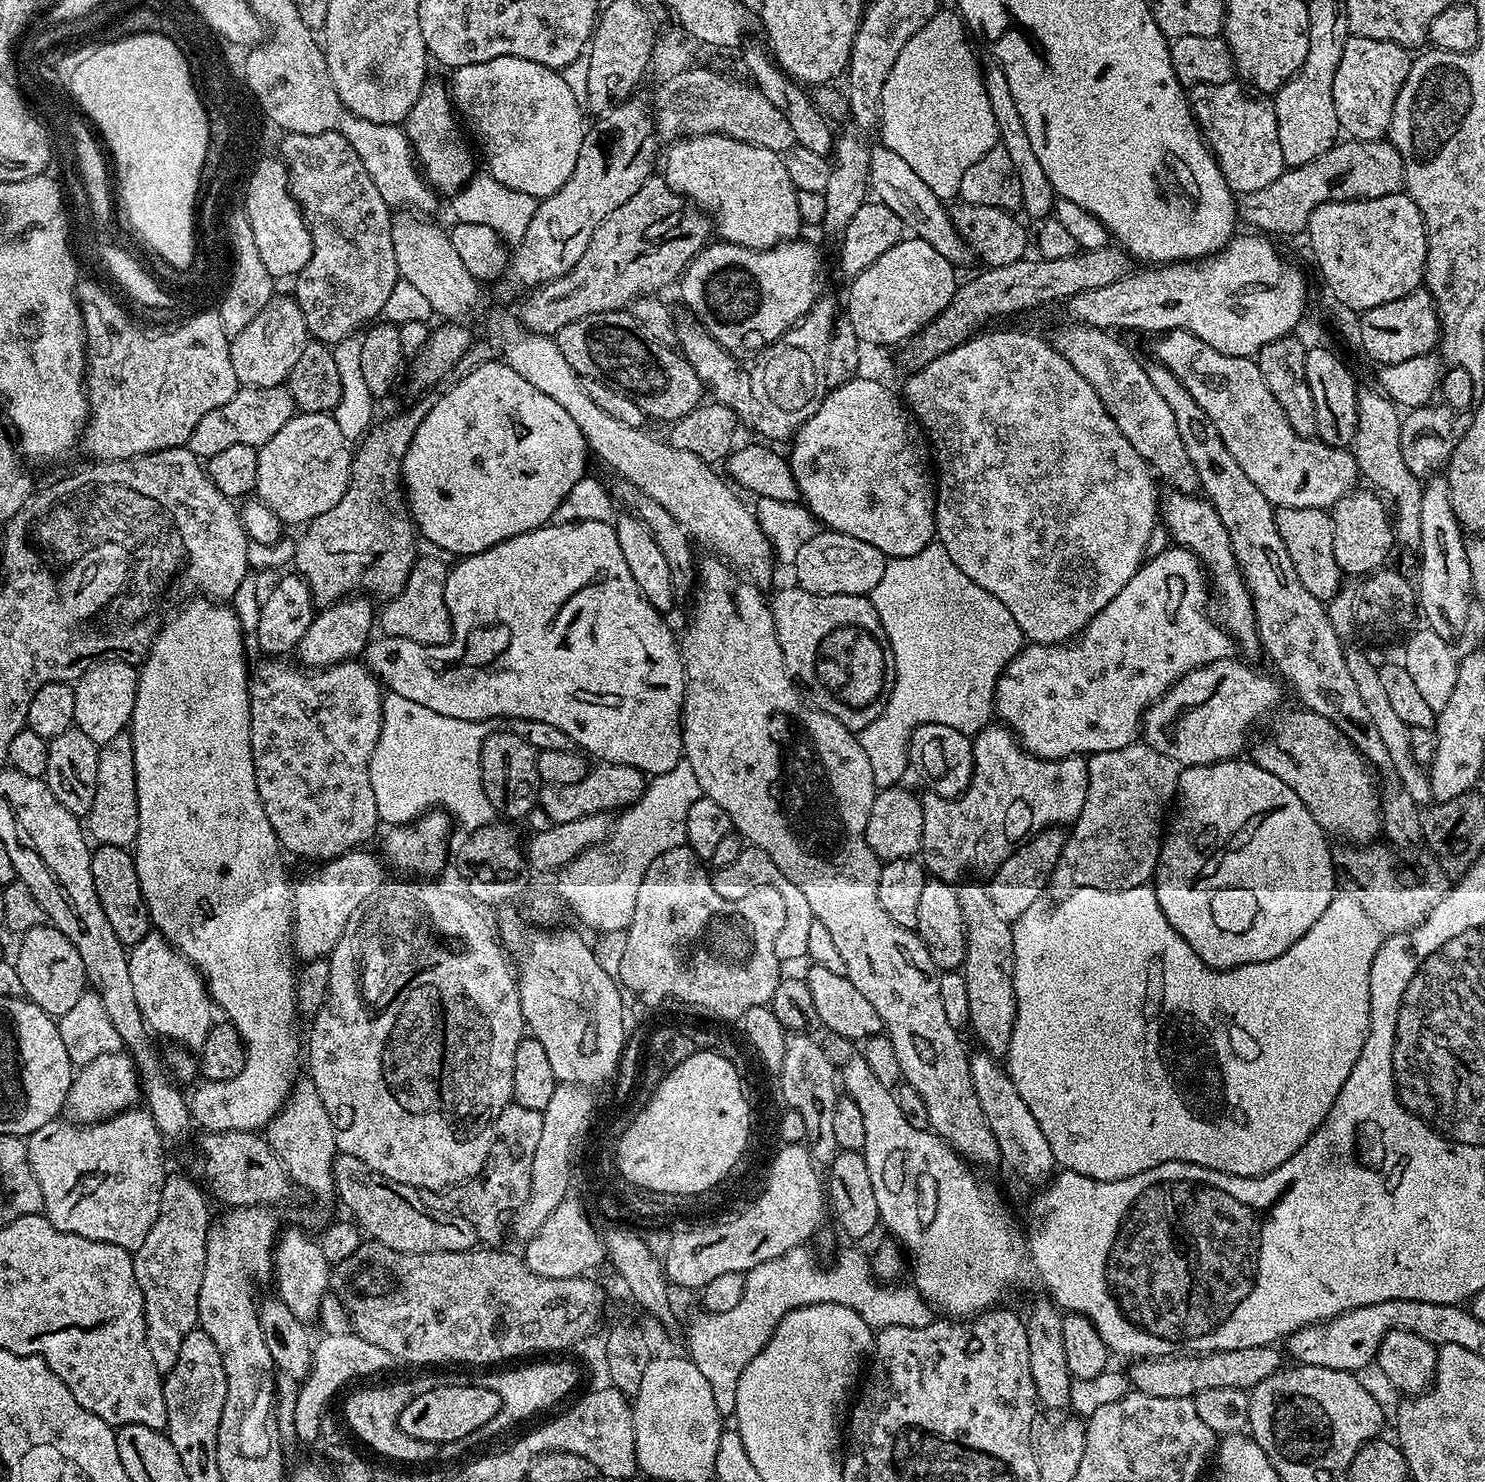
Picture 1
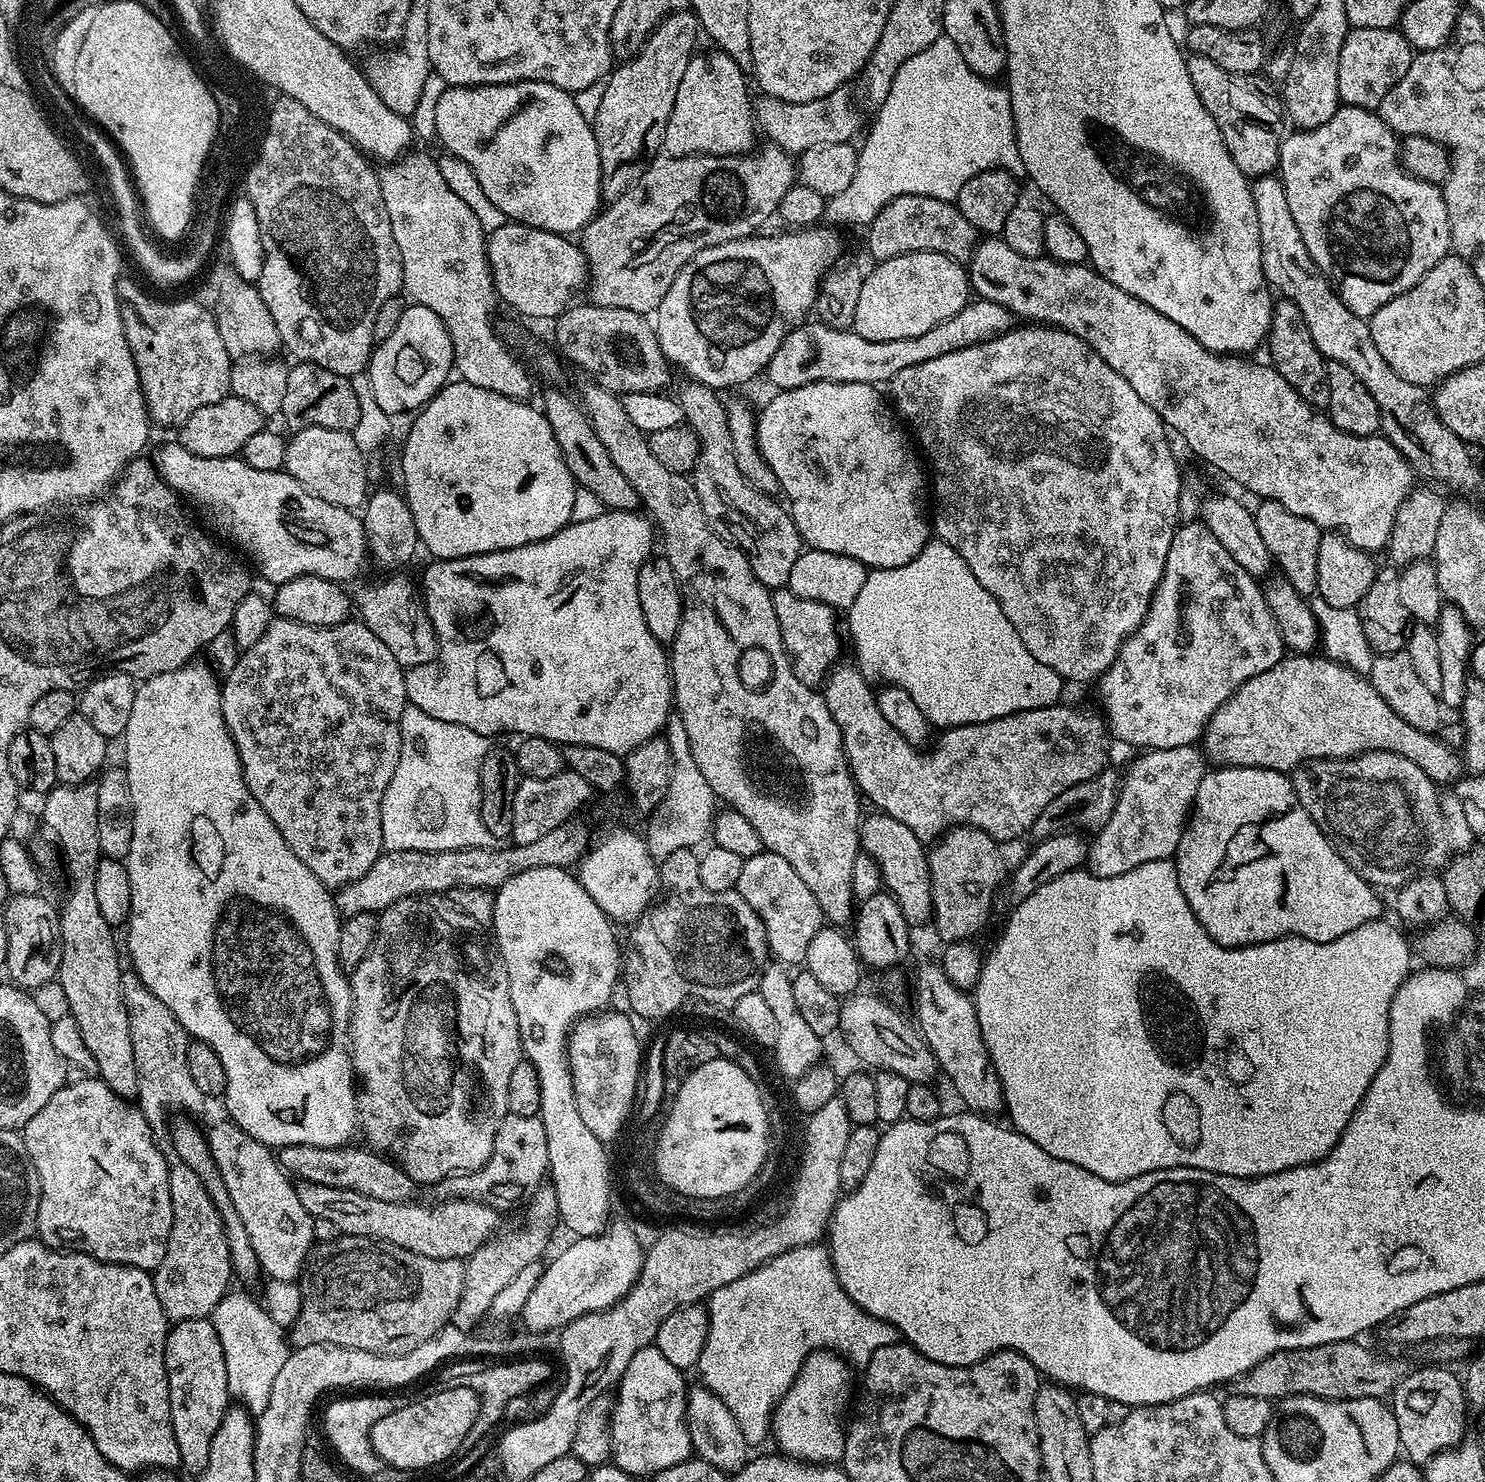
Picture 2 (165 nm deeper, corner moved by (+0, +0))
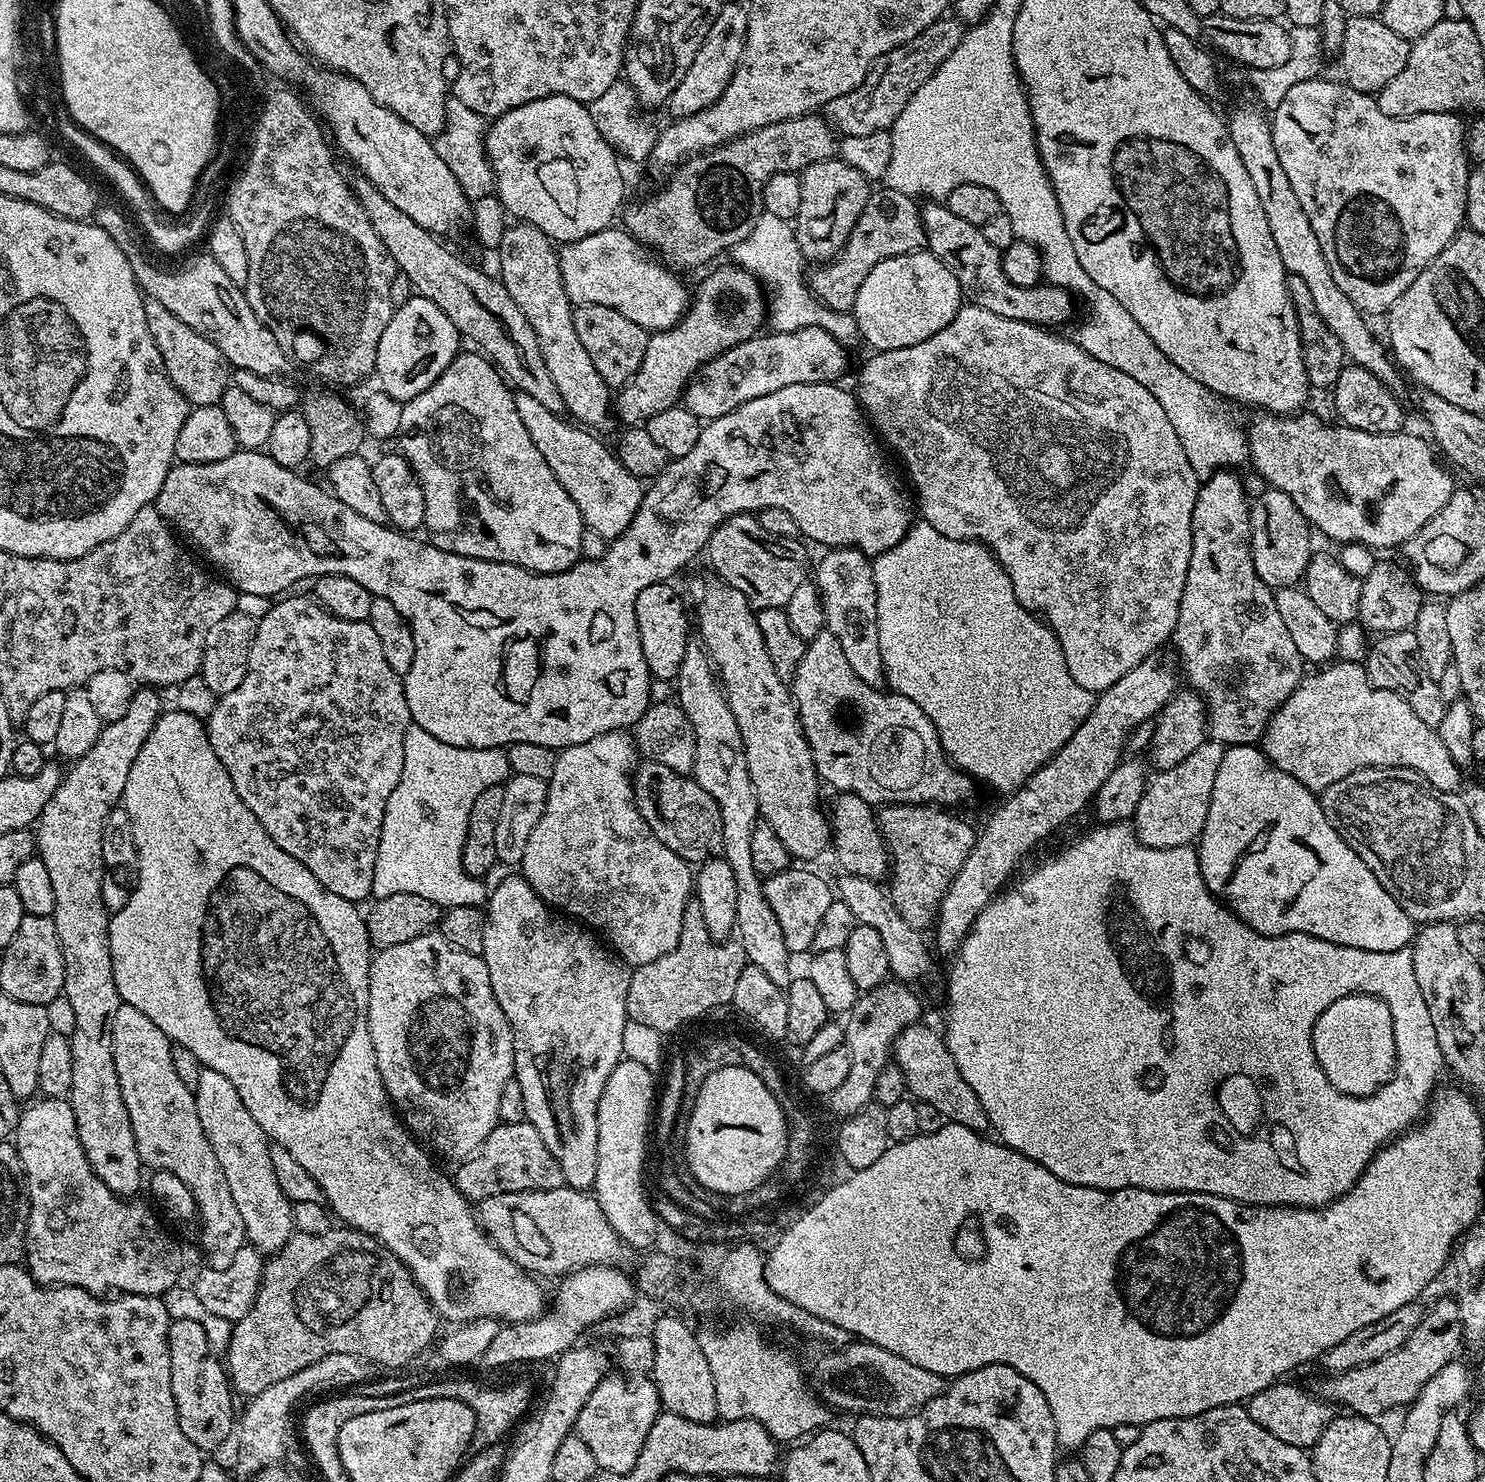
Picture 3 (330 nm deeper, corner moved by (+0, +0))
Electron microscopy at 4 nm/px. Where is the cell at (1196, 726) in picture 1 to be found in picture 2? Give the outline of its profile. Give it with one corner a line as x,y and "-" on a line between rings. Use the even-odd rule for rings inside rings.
1324,654
1285,655
1284,659
1278,661
1270,670
1266,670
1262,674
1258,674
1246,681
1212,716
1207,728
1204,729
1202,752
1216,766
1227,766
1229,768
1269,768
1275,772
1285,774
1295,772
1301,764
1309,760
1346,760
1360,756
1363,752
1393,752
1394,754
1402,754
1402,758
1410,758
1414,762
1414,766
1422,769
1438,786
1454,783
1460,776
1460,770
1462,772
1462,760
1458,755
1457,749
1448,748
1435,735
1423,732
1422,730
1414,730
1414,726
1410,726
1410,722
1402,722
1402,718
1398,718
1398,714
1394,714
1394,710
1390,710
1390,706
1386,706
1386,702
1380,697
1378,690
1374,690
1372,681
1368,679
1367,675
1360,675
1354,669
1348,668
1347,665
1328,659

